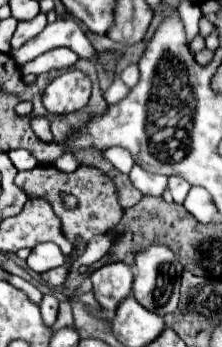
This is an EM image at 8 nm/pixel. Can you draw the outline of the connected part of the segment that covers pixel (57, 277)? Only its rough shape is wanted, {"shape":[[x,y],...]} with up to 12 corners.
{"shape":[[60,266],[42,274],[48,286],[64,284],[68,266]]}

